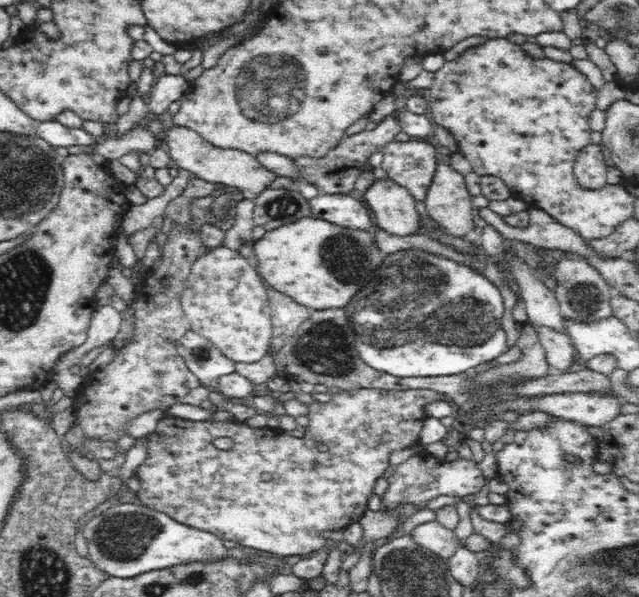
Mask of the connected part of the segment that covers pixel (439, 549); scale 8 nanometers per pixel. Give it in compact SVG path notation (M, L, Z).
M437 520L419 524L411 532L415 542L445 560L463 547L454 530L443 527Z

